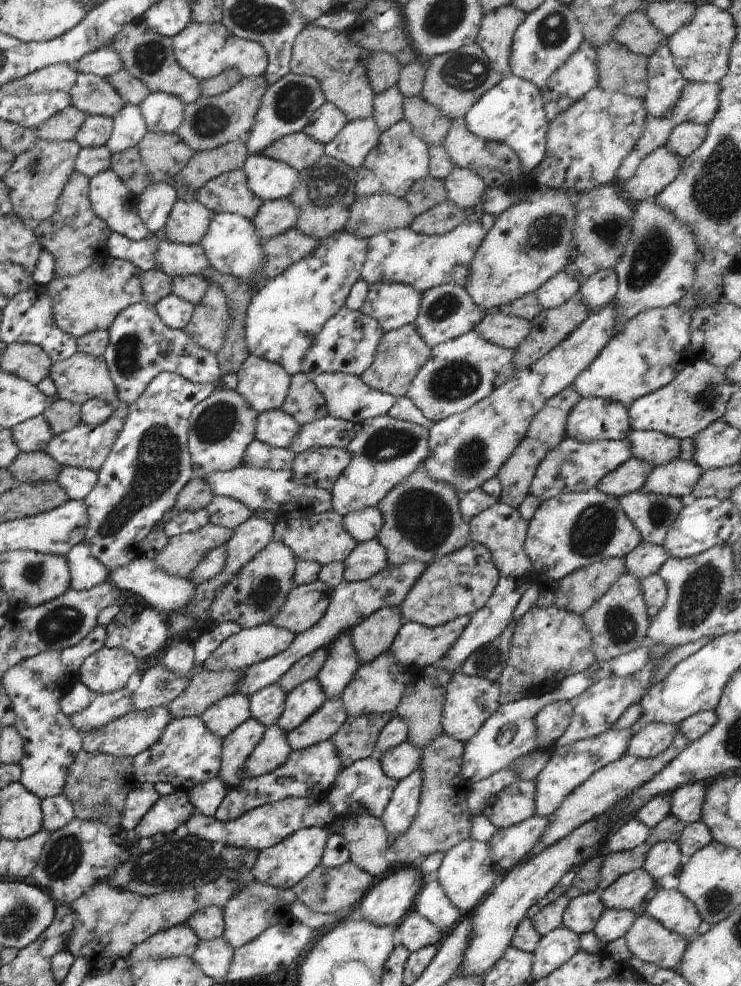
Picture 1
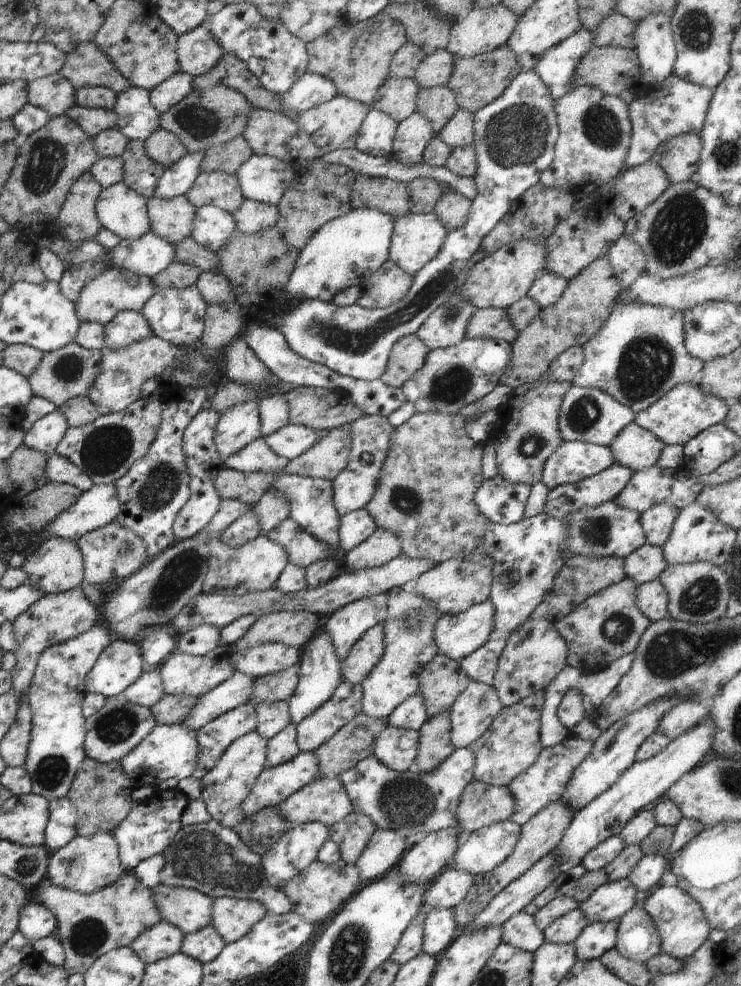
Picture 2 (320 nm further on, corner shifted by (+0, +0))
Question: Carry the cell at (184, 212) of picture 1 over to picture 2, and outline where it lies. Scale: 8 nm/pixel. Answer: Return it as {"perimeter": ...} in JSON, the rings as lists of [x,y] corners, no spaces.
{"perimeter":[[[184,195],[175,198],[147,199],[151,232],[176,246],[191,236],[196,210]]]}

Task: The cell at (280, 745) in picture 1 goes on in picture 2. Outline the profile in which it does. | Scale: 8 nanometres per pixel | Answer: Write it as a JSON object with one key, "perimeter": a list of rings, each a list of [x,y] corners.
{"perimeter":[[[294,723],[288,724],[284,730],[267,741],[267,763],[271,767],[280,766],[293,760],[300,752]]]}

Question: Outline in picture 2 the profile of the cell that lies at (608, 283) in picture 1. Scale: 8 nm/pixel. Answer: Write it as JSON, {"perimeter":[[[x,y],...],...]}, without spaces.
{"perimeter":[[[626,235],[620,236],[616,244],[612,244],[607,256],[612,274],[616,276],[622,291],[630,288],[645,273],[646,260],[640,246]]]}

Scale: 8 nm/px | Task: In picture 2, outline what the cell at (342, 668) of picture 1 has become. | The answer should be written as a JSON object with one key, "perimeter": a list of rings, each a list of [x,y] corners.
{"perimeter":[[[366,597],[338,608],[330,616],[322,630],[328,636],[328,640],[332,640],[338,662],[344,662],[352,646],[358,642],[364,632],[378,624],[377,612],[374,602],[370,597]]]}

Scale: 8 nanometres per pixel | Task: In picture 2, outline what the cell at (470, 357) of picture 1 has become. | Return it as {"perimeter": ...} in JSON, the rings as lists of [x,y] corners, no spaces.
{"perimeter":[[[465,339],[457,346],[432,350],[424,367],[416,372],[401,390],[417,413],[456,414],[476,403],[496,388],[512,360],[512,346],[491,339]]]}

